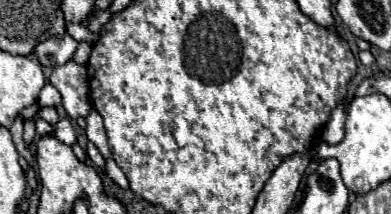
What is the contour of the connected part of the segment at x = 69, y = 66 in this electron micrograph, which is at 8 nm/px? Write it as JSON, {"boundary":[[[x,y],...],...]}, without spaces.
{"boundary":[[[68,61],[66,65],[54,67],[50,83],[60,91],[62,107],[70,119],[86,117],[90,113],[92,107],[88,99],[88,75],[84,65]]]}

